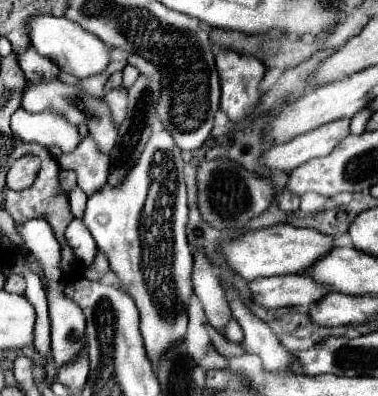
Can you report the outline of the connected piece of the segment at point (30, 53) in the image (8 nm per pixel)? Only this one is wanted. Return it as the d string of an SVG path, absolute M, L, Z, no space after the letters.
M32 45L18 53L18 63L20 63L20 69L24 71L26 79L34 79L36 77L56 77L58 75L58 65L52 63L50 57L42 57Z

